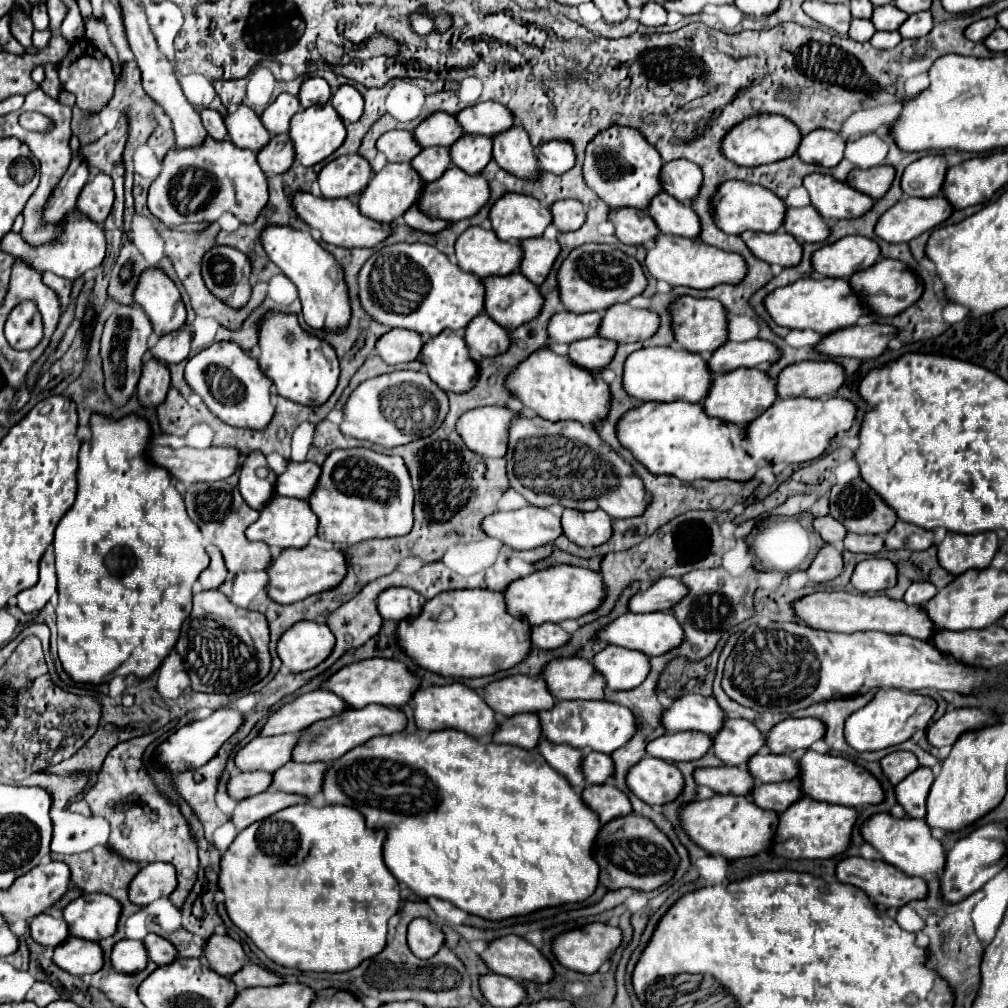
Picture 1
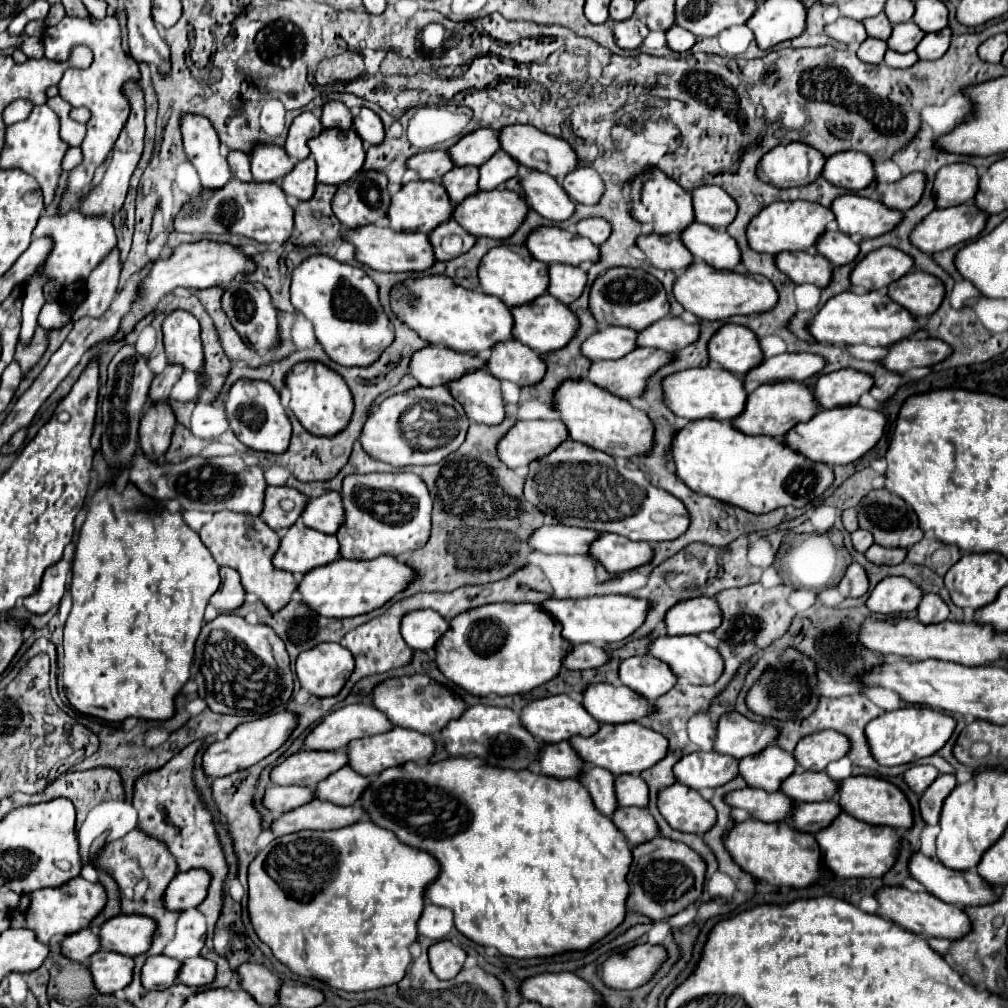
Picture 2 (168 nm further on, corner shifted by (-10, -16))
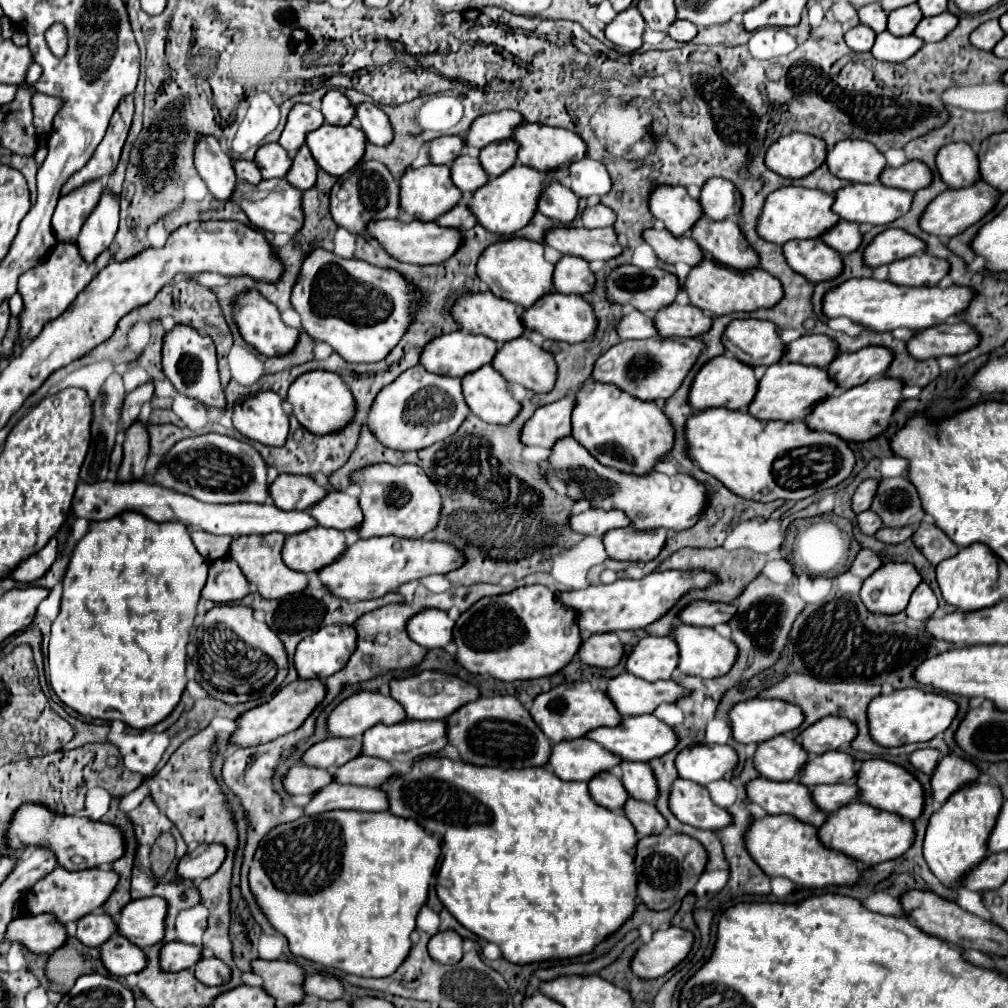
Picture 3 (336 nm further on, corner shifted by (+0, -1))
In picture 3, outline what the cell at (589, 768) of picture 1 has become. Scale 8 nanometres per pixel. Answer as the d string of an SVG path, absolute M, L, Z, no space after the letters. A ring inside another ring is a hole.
M622 761L620 765L622 771L622 785L628 791L630 797L638 801L656 801L656 779L646 763L632 763L632 761Z

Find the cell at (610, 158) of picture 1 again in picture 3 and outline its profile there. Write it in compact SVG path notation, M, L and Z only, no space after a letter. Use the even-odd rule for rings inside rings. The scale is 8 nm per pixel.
M658 185L650 197L650 213L662 221L668 231L680 237L686 235L700 219L702 209L698 201L688 195L686 187Z

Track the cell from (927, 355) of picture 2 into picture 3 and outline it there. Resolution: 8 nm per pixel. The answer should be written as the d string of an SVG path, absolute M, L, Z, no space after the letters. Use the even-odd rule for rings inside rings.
M938 323L916 331L908 343L908 353L916 359L960 355L978 345L978 333L964 323Z

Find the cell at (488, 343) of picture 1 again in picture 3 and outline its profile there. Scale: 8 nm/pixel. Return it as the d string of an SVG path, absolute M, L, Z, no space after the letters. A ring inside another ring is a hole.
M526 335L506 341L498 349L492 367L506 379L536 393L546 393L556 383L556 363L552 353L534 345Z

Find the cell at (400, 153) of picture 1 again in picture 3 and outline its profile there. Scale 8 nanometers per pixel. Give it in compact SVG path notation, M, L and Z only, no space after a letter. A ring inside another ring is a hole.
M458 135L432 139L432 141L428 141L430 163L434 163L434 165L448 165L452 159L458 157L462 147L464 147L464 141Z

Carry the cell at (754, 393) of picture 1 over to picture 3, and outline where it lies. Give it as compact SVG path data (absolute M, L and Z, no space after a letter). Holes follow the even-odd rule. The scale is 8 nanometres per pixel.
M774 363L766 369L764 377L758 381L756 395L748 405L748 413L756 419L778 419L778 421L796 421L812 411L812 405L834 395L836 383L828 379L826 371L820 367L808 367L800 363Z

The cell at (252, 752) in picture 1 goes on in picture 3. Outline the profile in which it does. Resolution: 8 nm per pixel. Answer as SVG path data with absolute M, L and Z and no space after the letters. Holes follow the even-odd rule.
M328 737L312 745L308 751L304 751L300 763L310 767L320 767L320 769L332 769L334 765L340 767L346 761L360 755L360 745L362 745L362 737L352 737L352 739Z

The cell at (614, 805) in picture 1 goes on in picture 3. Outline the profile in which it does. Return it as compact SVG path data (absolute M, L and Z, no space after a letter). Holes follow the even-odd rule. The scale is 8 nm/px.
M630 797L624 803L624 815L634 825L638 839L642 839L646 835L658 835L666 829L666 819L656 811L656 807L652 803L636 801Z

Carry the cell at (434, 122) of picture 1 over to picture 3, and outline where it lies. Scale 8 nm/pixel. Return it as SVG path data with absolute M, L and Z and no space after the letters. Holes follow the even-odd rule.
M510 109L480 115L470 125L470 129L468 129L466 137L464 137L464 145L482 149L488 143L510 139L512 137L512 129L516 125L520 125L522 121L524 121L522 115L516 113L516 111L510 111Z

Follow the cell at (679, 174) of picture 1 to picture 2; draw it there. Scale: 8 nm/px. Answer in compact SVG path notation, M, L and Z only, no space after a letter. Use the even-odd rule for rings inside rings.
M702 186L692 192L696 222L712 228L726 228L736 218L736 202L718 186Z

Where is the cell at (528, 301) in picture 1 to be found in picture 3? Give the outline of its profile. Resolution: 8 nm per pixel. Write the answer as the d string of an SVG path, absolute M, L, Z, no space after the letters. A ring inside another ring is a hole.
M558 291L540 297L540 301L532 305L532 309L522 309L520 321L524 321L524 329L528 329L528 333L540 333L544 339L566 341L566 343L592 339L596 331L596 317L592 307L580 295L562 295Z

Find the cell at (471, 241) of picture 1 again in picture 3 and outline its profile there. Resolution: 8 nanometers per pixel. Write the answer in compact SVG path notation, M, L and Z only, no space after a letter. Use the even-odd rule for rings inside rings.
M512 237L488 245L476 265L478 279L486 283L496 297L512 301L524 309L530 307L542 295L552 291L552 271L554 265L544 259L544 245L520 237Z

